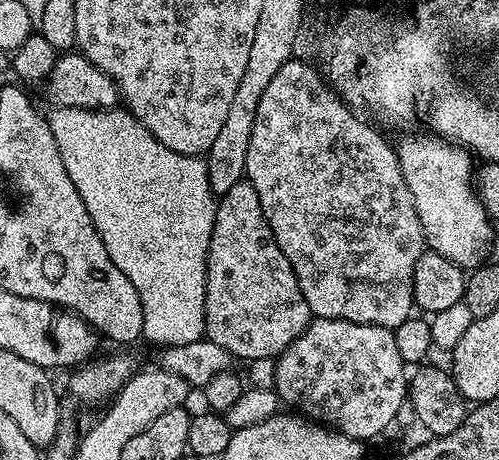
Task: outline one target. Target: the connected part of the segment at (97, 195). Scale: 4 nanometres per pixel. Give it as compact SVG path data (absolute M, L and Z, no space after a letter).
M120 106L115 108L58 108L48 116L48 125L50 134L54 134L54 142L58 142L58 154L62 154L62 166L66 166L66 174L70 174L70 182L74 190L78 190L78 198L82 198L82 203L86 205L86 214L90 214L102 238L102 246L106 246L106 254L110 254L110 262L114 262L114 266L118 266L118 270L122 270L122 274L126 274L126 278L134 282L134 290L138 290L138 298L142 302L143 339L149 340L152 344L170 348L205 339L206 266L208 265L210 234L214 230L218 203L218 197L210 186L207 163L199 156L178 154L162 146L162 142L158 142L158 138L154 138L154 134L150 134L150 130L146 130L146 126L138 122L138 118L134 118L131 112Z

